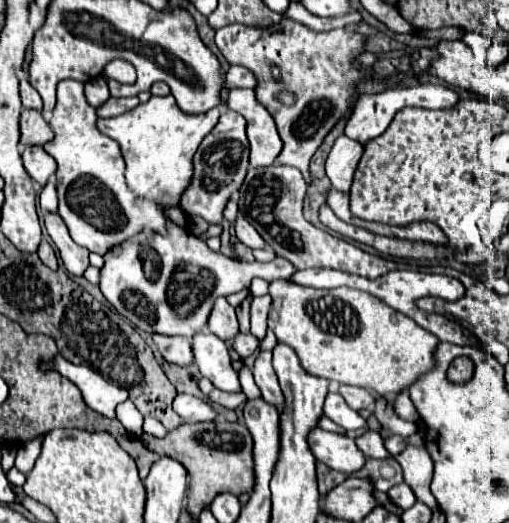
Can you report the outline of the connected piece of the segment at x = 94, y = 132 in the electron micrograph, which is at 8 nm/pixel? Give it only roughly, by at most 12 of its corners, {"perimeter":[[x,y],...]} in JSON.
{"perimeter":[[78,80],[58,84],[44,150],[58,212],[104,256],[144,228],[186,228],[180,206],[128,188]]}

